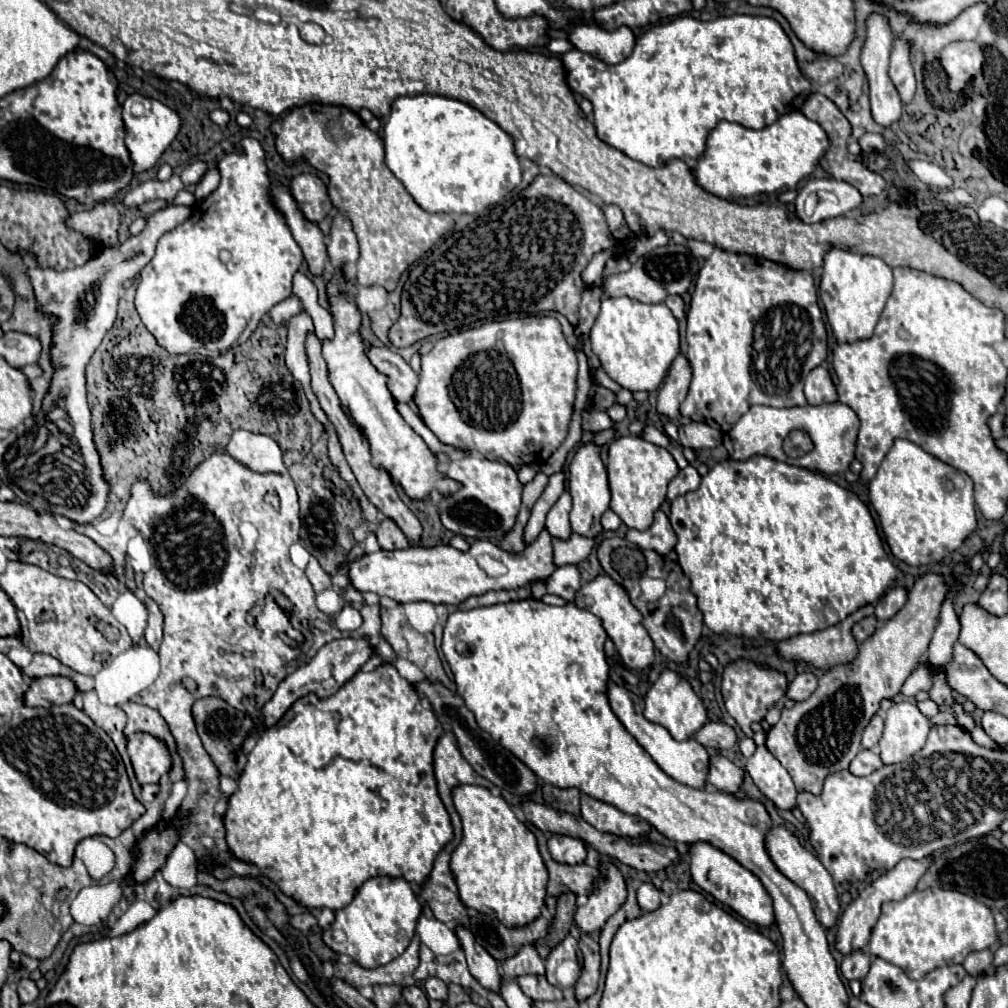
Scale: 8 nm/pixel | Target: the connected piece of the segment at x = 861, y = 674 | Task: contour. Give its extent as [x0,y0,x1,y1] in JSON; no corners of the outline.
[766,573,950,795]

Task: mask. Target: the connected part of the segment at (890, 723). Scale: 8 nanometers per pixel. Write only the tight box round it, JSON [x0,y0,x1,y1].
[878,701,930,765]

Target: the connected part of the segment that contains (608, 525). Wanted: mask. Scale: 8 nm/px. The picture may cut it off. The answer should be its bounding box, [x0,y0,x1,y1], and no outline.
[602,509,620,531]

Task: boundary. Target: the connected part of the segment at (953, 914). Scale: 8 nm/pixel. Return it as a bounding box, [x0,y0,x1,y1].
[870,889,994,979]

